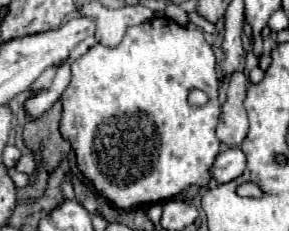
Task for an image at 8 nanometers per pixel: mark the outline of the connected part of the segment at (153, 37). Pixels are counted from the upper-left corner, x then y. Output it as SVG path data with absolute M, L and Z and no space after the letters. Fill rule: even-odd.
M151 18L139 26L131 26L123 42L115 48L97 44L73 62L71 84L61 96L61 134L73 146L83 176L117 208L133 210L141 204L165 202L193 184L207 186L211 180L209 166L221 152L221 142L215 136L221 110L217 88L215 54L203 30L183 28L169 18ZM191 88L203 90L209 102L201 108L193 108L187 102Z

